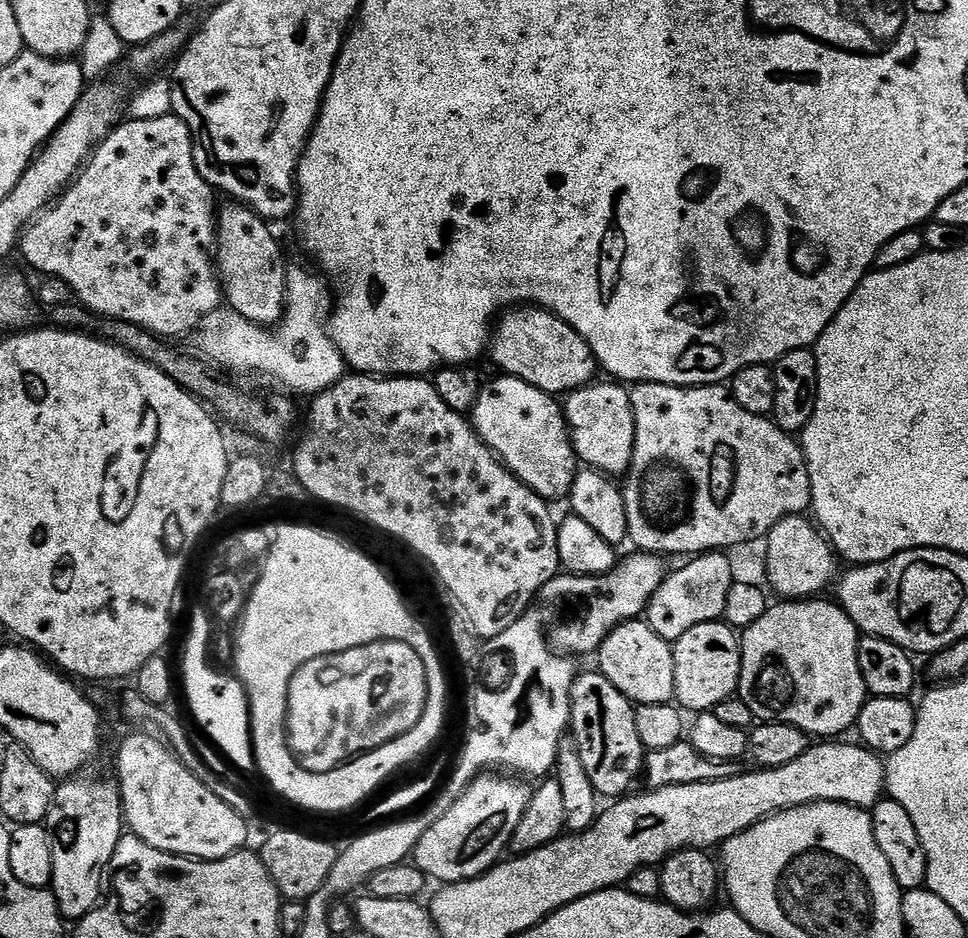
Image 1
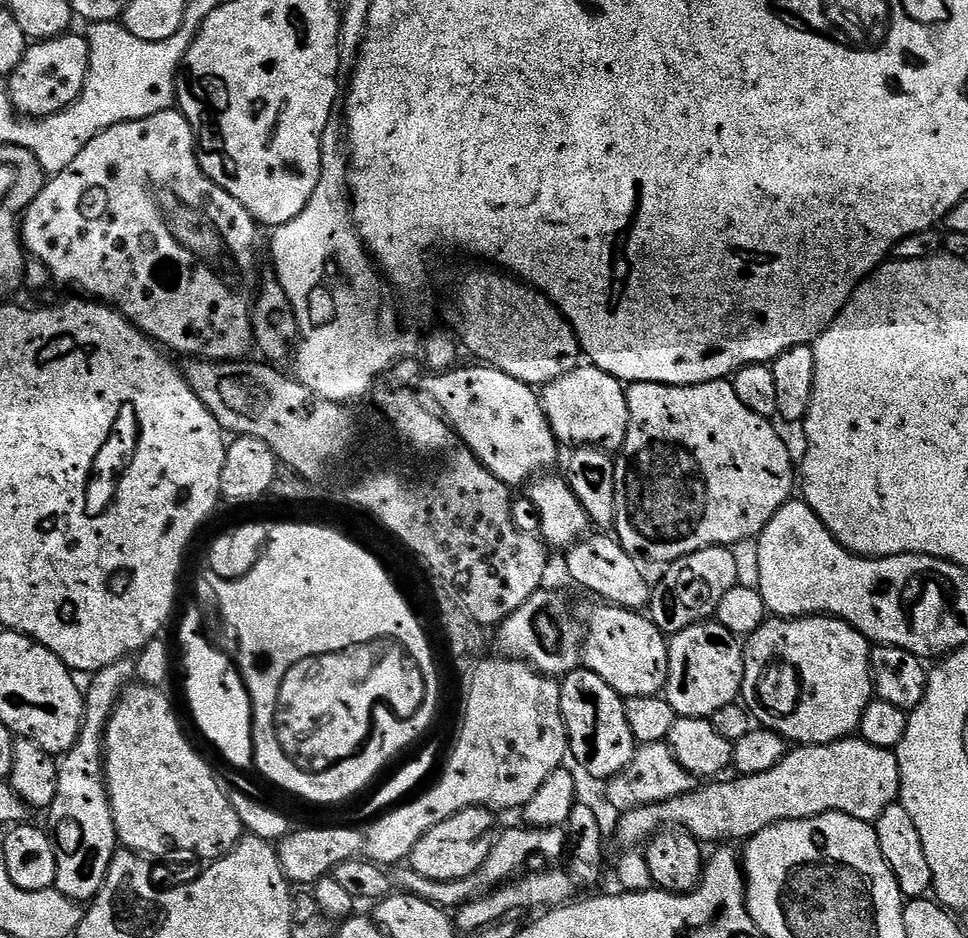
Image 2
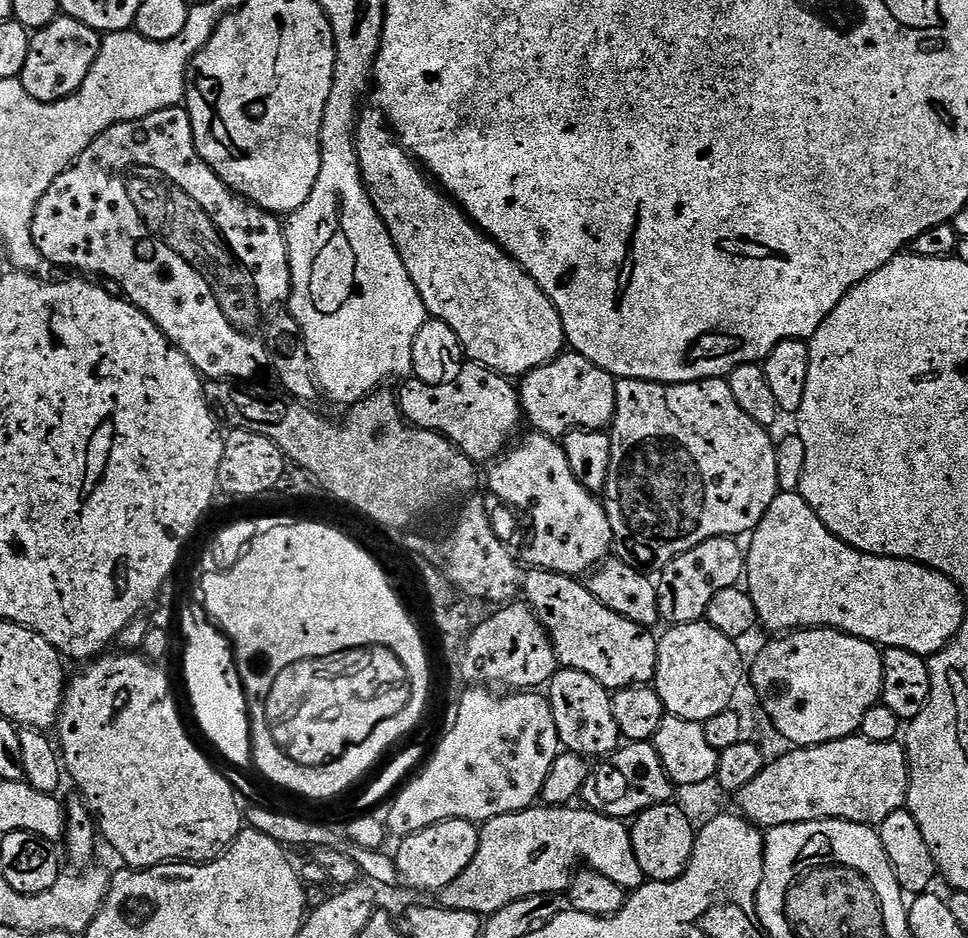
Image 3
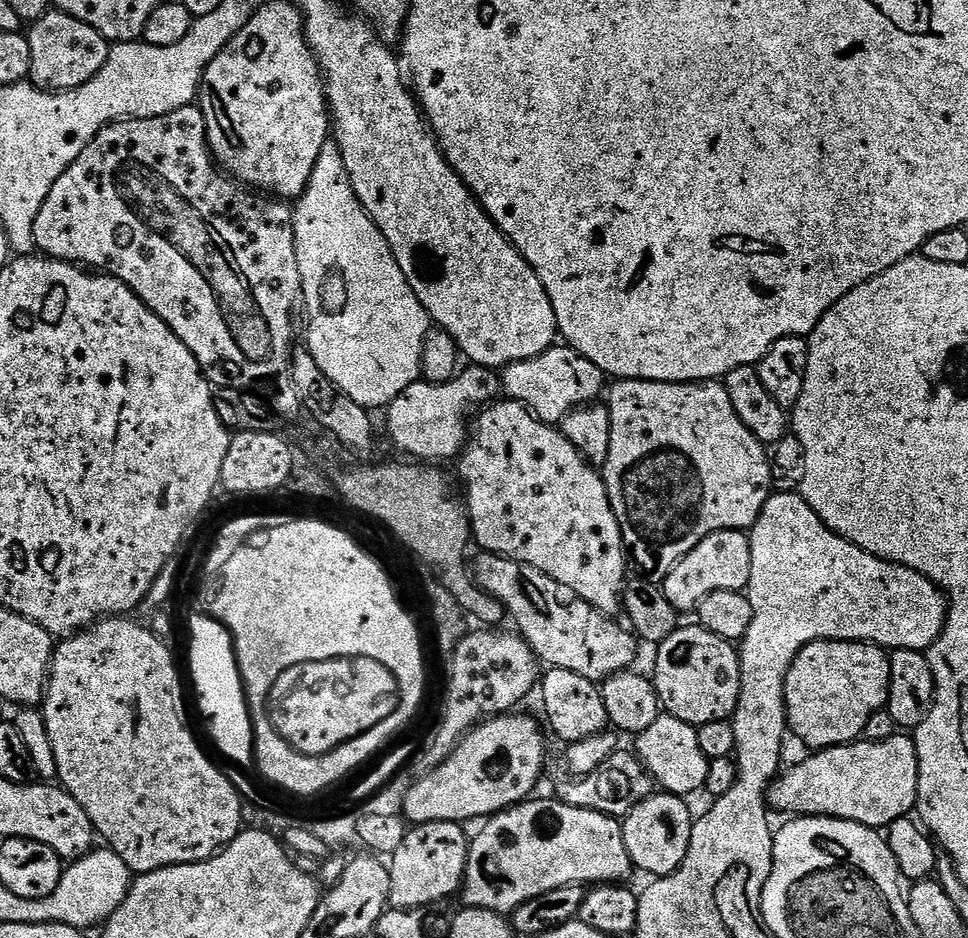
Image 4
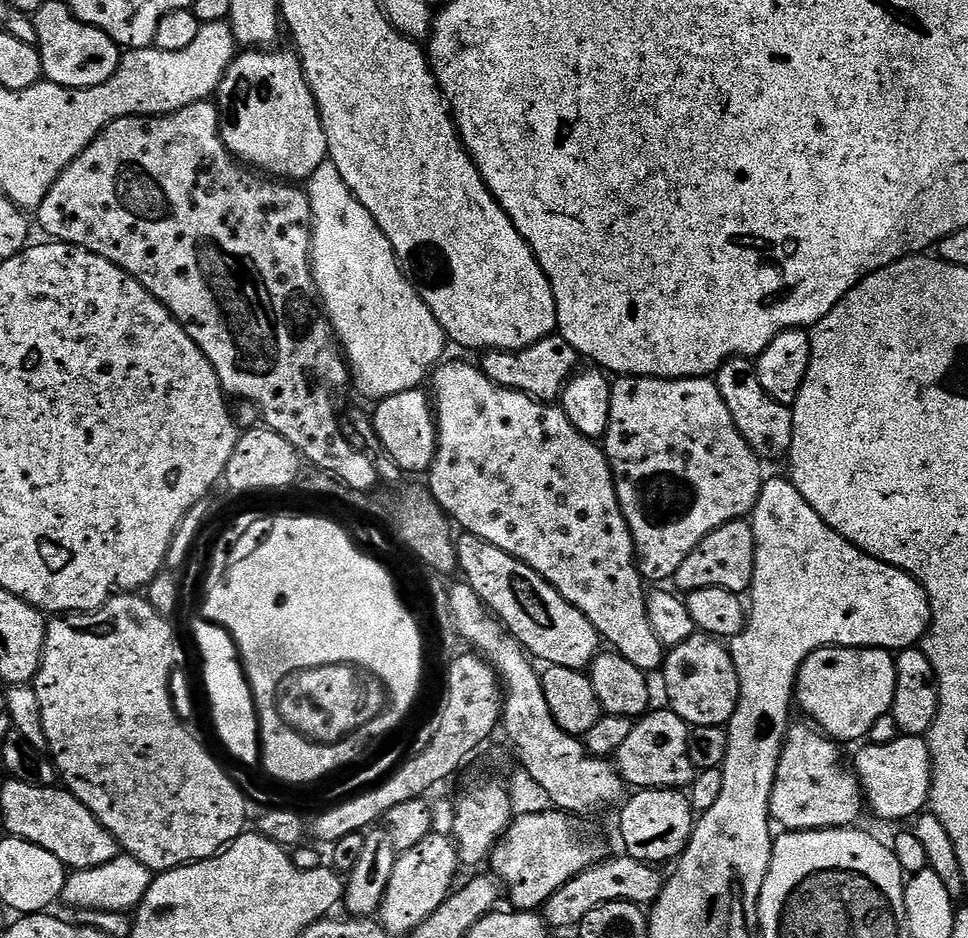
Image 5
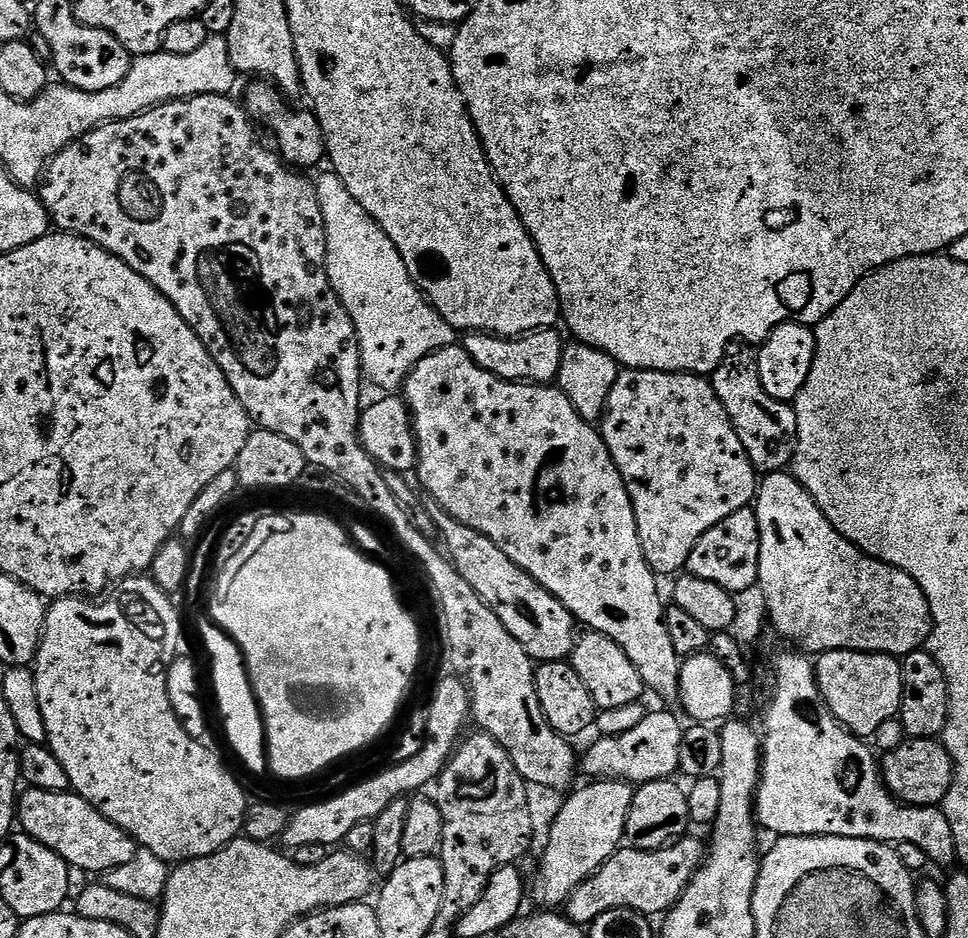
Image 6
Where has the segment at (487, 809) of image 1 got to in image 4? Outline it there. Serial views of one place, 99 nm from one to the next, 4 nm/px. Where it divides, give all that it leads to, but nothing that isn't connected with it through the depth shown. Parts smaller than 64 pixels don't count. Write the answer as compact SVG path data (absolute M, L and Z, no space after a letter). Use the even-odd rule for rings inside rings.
M457 821L430 822L409 827L402 846L391 853L388 873L390 894L388 903L394 908L423 908L436 904L461 891L464 871L468 865L469 833L464 833Z

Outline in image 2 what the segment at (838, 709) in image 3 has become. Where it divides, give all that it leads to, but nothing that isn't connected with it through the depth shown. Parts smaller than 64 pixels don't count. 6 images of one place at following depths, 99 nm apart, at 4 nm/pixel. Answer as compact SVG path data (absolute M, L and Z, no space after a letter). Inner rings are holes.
M835 616L769 618L752 636L744 650L742 703L761 728L768 728L796 746L833 744L859 729L866 706L874 699L870 674L870 642L857 628Z

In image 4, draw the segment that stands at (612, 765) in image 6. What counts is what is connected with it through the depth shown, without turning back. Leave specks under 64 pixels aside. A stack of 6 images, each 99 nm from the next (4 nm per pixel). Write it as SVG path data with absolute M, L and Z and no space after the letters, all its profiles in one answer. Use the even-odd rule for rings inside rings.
M662 714L646 730L642 730L634 740L634 751L652 775L653 781L663 791L673 796L691 797L691 792L701 791L706 782L709 760L702 754L702 745L693 725L678 718Z

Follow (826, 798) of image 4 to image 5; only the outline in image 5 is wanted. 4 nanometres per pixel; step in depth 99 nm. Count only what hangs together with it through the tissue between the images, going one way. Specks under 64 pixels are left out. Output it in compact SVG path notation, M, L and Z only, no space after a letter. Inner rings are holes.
M899 735L885 744L865 743L856 756L854 771L860 780L867 807L880 820L908 820L928 808L932 785L932 759L928 742L922 736Z

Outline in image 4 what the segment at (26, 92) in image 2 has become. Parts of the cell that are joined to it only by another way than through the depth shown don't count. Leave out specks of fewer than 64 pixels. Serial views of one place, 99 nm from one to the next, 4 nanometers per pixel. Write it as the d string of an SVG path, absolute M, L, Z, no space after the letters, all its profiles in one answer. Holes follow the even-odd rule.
M49 10L27 29L26 35L30 42L28 80L42 92L69 92L71 88L81 88L108 61L109 40L98 34L94 26L86 26L86 22L78 22L78 18L59 10Z

